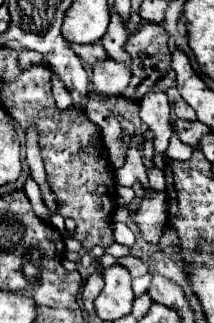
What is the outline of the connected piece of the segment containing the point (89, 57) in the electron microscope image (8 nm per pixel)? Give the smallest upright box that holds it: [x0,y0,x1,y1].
[71,43,107,65]

